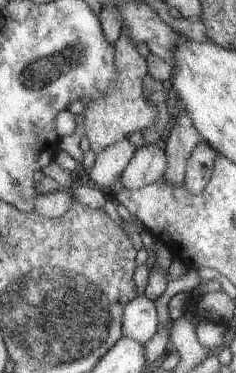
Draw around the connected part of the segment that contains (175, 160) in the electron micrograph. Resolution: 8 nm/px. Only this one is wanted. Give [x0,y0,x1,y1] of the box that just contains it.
[162,110,203,186]

